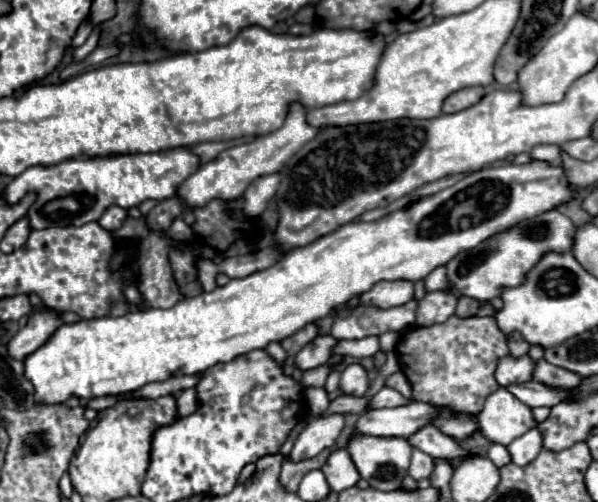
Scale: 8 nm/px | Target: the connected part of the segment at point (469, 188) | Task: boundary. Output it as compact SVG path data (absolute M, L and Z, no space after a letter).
M528 162L524 166L508 164L472 172L458 184L438 194L426 196L402 210L390 212L376 222L344 224L312 244L294 248L280 262L266 270L258 270L244 278L232 278L226 286L218 286L212 292L202 292L194 298L184 298L168 310L130 310L124 316L104 316L62 324L36 352L24 358L24 378L32 382L34 400L38 404L60 404L70 396L118 396L120 392L130 392L150 382L198 374L198 370L206 370L218 362L230 362L240 354L248 354L250 350L266 348L268 342L282 342L282 338L288 338L302 326L328 316L336 306L346 304L356 294L364 294L380 280L404 278L414 282L418 278L426 278L436 266L446 264L458 252L478 246L492 234L518 224L522 218L532 218L546 210L558 208L574 194L576 192L568 184L564 170L546 162Z

